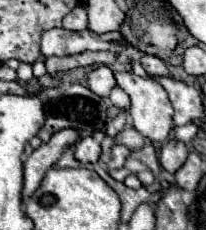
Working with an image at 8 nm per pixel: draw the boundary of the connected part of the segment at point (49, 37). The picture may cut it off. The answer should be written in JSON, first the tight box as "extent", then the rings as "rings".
{"extent":[41,28,133,56],"rings":[[[51,28],[51,30],[45,30],[41,36],[41,54],[43,56],[67,56],[67,54],[83,52],[83,50],[123,52],[127,48],[133,48],[133,46],[123,46],[123,42],[119,42],[119,32],[97,34],[89,28],[83,32]]]}

